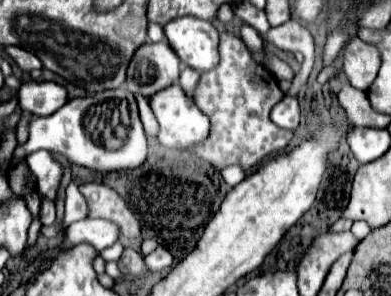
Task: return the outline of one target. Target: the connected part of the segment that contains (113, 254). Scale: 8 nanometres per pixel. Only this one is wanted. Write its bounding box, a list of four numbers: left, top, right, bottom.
[99,241,123,261]

